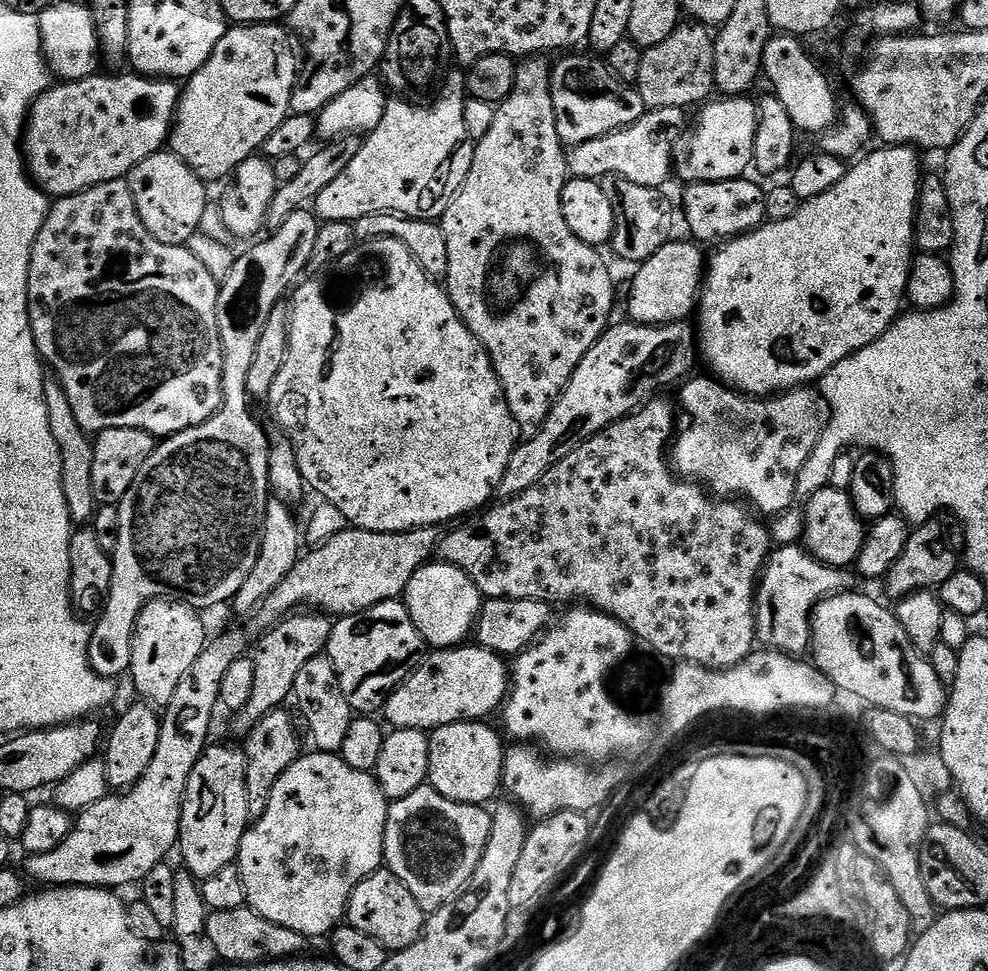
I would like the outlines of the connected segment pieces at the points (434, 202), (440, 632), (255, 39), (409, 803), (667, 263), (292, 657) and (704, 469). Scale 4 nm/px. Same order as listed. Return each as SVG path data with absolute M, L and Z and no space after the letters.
M450 72L440 97L429 108L407 104L404 98L389 99L382 122L363 137L354 162L314 201L321 221L355 222L381 214L435 221L443 216L470 174L476 149L466 130L465 73Z
M443 562L423 564L410 578L402 603L408 607L414 626L422 634L429 649L458 648L473 635L476 620L480 617L482 597L478 586L458 566Z
M276 22L229 27L222 42L214 46L214 54L193 76L187 77L180 94L180 104L176 107L170 150L182 158L186 166L194 169L200 180L227 181L242 162L263 149L266 138L270 138L270 134L274 134L274 130L278 130L292 112L292 95L298 79L298 52L292 49L291 39L289 29Z
M431 786L414 790L406 798L391 801L384 835L384 864L418 898L426 914L450 904L472 881L478 862L490 842L492 814L478 804L450 802Z
M669 239L649 260L635 269L628 288L628 316L634 324L673 324L688 320L697 311L702 287L702 273L706 268L706 252L699 243Z
M304 610L299 614L285 616L280 623L267 629L254 653L254 691L250 702L241 712L235 713L232 728L241 734L251 732L254 725L266 714L277 711L284 699L289 699L298 679L298 670L310 662L310 658L321 655L328 647L333 621L323 614Z
M708 374L692 379L683 381L684 389L680 392L679 407L682 412L684 407L688 425L675 433L670 448L670 463L676 475L703 486L713 497L743 498L761 517L782 515L798 500L800 471L802 466L806 466L828 425L830 413L824 393L815 387L805 386L775 396L747 396Z

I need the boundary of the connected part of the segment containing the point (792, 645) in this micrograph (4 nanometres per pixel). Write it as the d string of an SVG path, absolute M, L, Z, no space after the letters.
M788 544L779 548L769 555L760 583L756 585L756 638L765 649L800 658L810 648L812 611L828 596L849 591L853 587L853 573L815 560L803 546L795 548Z

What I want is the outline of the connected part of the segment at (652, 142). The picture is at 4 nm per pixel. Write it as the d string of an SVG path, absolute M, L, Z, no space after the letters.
M653 108L645 111L638 122L622 130L602 134L602 138L593 138L590 142L582 142L582 146L567 153L569 177L598 182L603 176L617 176L637 186L663 189L668 175L671 177L674 172L672 143L679 138L684 128L684 116L686 112L682 108Z

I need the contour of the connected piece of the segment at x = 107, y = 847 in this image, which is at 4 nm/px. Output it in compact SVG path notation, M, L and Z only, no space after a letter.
M228 632L216 641L205 643L202 654L198 654L198 662L190 666L190 670L178 682L178 690L174 690L174 698L163 709L160 722L160 741L154 754L154 762L150 762L146 774L138 778L133 788L123 794L109 794L83 809L75 817L72 833L58 846L58 850L49 850L47 854L34 854L25 859L23 871L28 871L29 881L37 880L40 886L79 886L82 888L107 888L121 890L127 884L139 885L154 870L154 866L165 863L169 859L168 851L177 847L180 839L180 819L186 786L190 782L190 774L194 766L204 757L204 749L209 747L208 735L212 732L212 715L220 704L220 683L230 670L235 660L241 659L248 648L248 636L244 632Z

